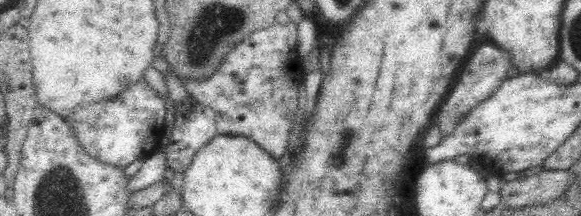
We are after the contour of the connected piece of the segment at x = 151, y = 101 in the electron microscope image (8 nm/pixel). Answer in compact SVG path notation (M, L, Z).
M141 81L129 91L123 90L117 99L79 107L67 123L89 156L105 164L128 166L140 157L149 156L159 147L164 137L166 113L165 100L146 81Z

